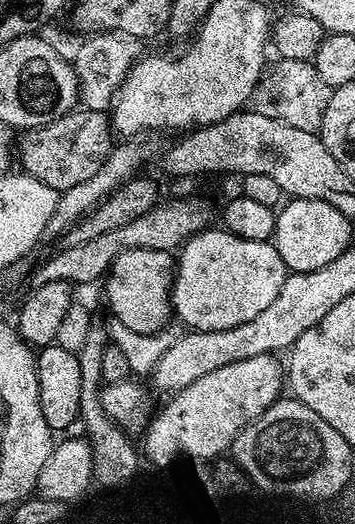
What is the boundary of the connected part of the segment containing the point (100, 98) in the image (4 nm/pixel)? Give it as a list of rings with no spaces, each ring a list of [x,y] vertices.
[[[102,30],[90,33],[71,54],[71,65],[77,77],[77,96],[80,105],[87,110],[108,111],[113,97],[129,75],[129,69],[143,57],[142,39],[118,30]]]

